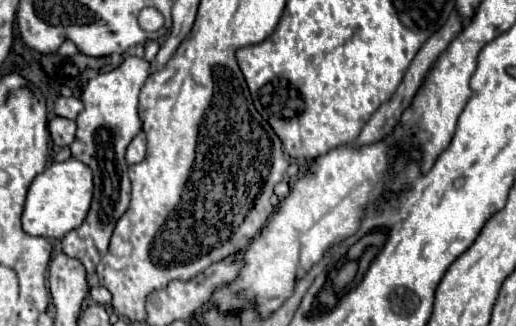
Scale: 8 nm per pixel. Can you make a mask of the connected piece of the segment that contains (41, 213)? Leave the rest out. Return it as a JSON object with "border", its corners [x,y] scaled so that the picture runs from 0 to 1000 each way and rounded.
{"border":[[[136,485],[128,497],[97,503],[81,534],[66,546],[54,583],[54,607],[43,656],[43,706],[54,724],[120,730],[128,712],[151,699],[167,669],[178,613],[178,528],[167,503]]]}

